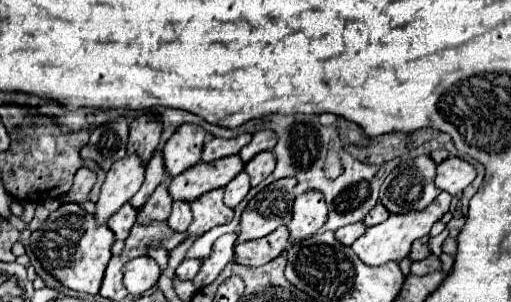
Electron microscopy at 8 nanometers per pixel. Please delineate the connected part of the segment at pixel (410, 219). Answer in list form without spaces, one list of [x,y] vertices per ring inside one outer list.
[[[440,193],[424,211],[412,211],[412,213],[404,213],[404,215],[390,215],[384,223],[374,225],[370,229],[366,229],[366,233],[362,237],[356,239],[356,243],[352,245],[352,251],[360,257],[362,263],[370,265],[372,263],[390,263],[390,261],[402,261],[404,257],[410,255],[410,247],[416,239],[422,239],[424,235],[430,233],[430,227],[448,211],[452,201],[452,195],[448,193]]]

